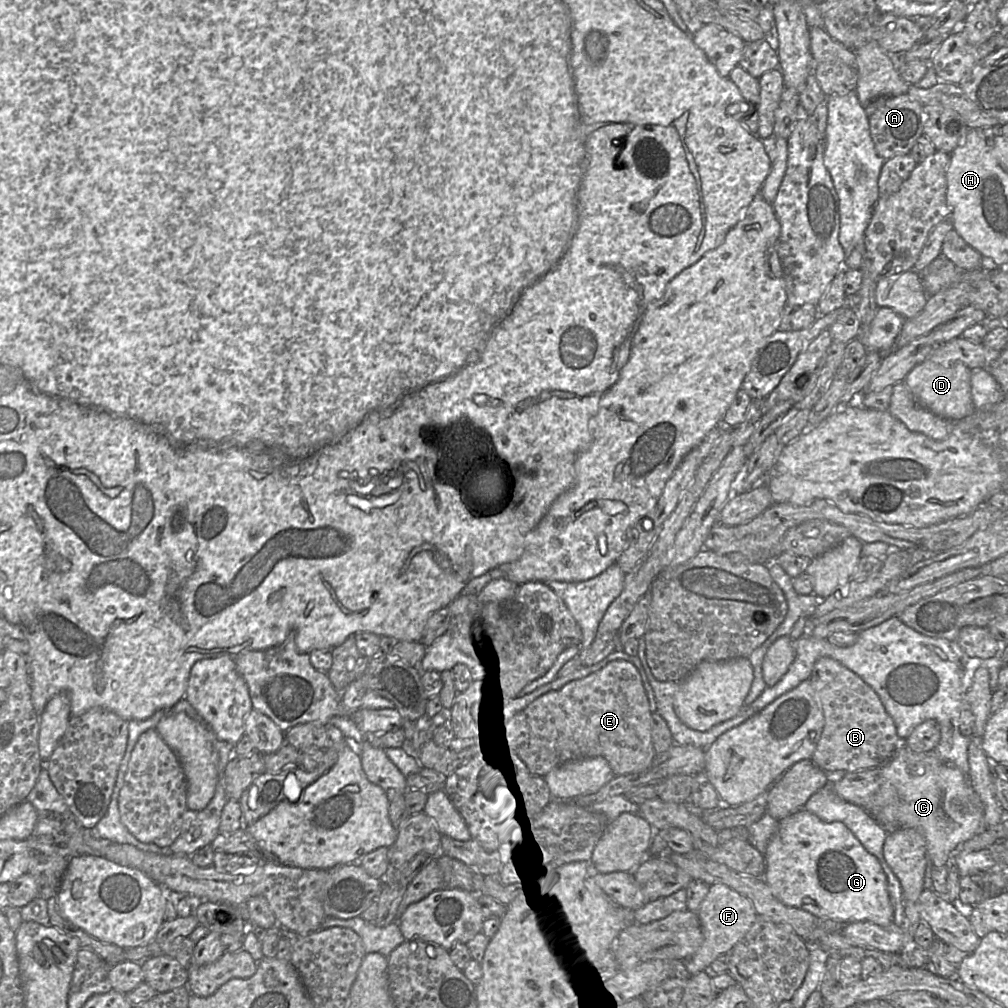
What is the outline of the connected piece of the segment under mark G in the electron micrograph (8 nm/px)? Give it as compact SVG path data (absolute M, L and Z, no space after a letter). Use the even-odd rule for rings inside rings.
M801 808L778 821L778 828L764 853L766 869L763 875L774 896L787 906L803 909L821 919L842 924L870 921L888 926L894 921L894 907L888 892L887 876L877 859L840 821L824 822Z

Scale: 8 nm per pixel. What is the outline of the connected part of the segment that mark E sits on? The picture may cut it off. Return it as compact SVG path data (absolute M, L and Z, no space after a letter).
M617 660L585 678L571 681L559 690L542 695L524 710L508 731L497 738L459 752L440 747L430 739L415 752L415 759L422 767L447 776L475 755L499 747L514 747L526 756L539 777L545 777L552 769L566 762L597 756L605 758L615 776L620 776L642 773L654 765L655 750L651 730L652 713L641 675L633 663Z

